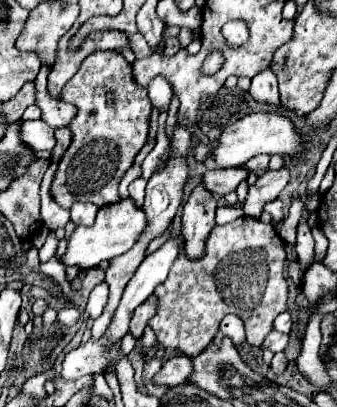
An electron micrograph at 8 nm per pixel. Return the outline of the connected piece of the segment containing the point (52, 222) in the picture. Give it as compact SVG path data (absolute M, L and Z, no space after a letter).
M52 162L48 172L42 178L40 184L40 198L42 198L42 220L46 226L66 226L70 220L70 210L58 206L50 194L50 184L52 184L52 176L56 172L56 164Z

